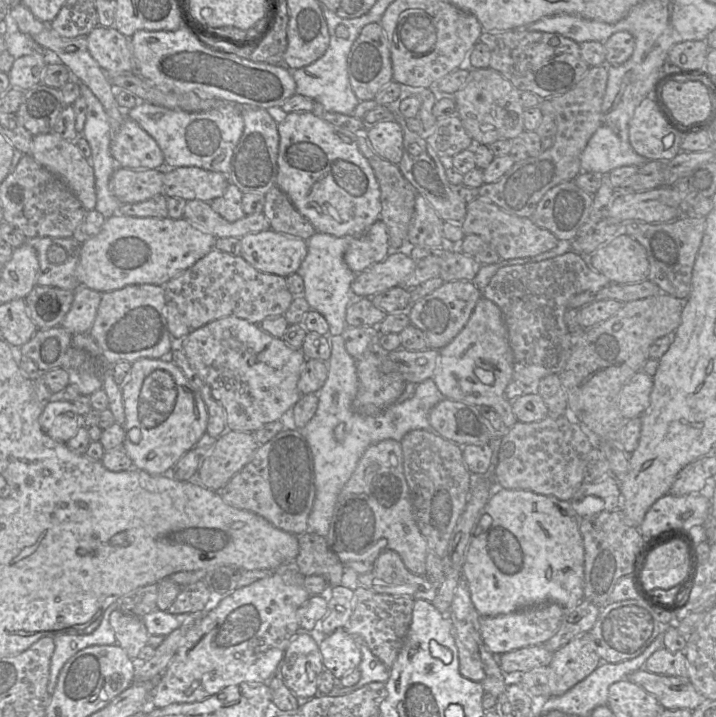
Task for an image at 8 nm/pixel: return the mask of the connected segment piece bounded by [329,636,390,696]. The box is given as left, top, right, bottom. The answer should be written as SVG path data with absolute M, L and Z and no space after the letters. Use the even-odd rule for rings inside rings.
M355 636L354 639L362 655L361 662L358 666L361 672L361 678L353 686L342 687L340 690L331 691L329 696L349 694L371 682L382 682L386 684L390 677L390 669L370 651L364 639L361 636Z

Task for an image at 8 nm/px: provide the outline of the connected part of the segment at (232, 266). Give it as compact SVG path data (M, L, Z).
M216 249L163 287L167 301L176 304L190 330L227 316L259 324L267 317L284 315L294 298L285 277L260 272L240 255L233 256Z

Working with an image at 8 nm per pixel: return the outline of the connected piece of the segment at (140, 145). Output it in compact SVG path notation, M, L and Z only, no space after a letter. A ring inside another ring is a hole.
M126 116L112 135L110 151L118 167L164 169L165 158L155 139L136 121Z

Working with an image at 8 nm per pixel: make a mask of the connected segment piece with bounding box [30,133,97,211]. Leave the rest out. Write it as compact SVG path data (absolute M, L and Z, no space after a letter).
M54 133L38 134L33 136L30 155L42 167L61 178L87 211L95 209L97 197L94 170L90 160L81 153L74 141Z

